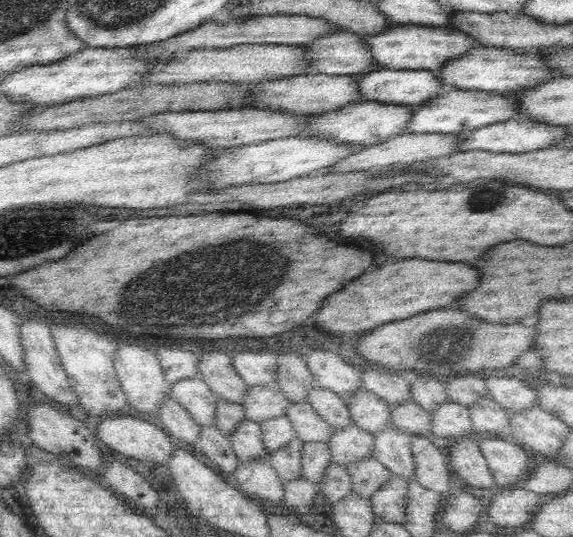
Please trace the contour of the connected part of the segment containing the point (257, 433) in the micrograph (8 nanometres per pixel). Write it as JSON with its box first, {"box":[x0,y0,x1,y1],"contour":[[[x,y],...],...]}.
{"box":[230,419,271,460],"contour":[[[249,419],[243,420],[231,434],[230,444],[232,452],[238,460],[269,460],[271,453],[263,447],[263,433],[261,426]]]}

